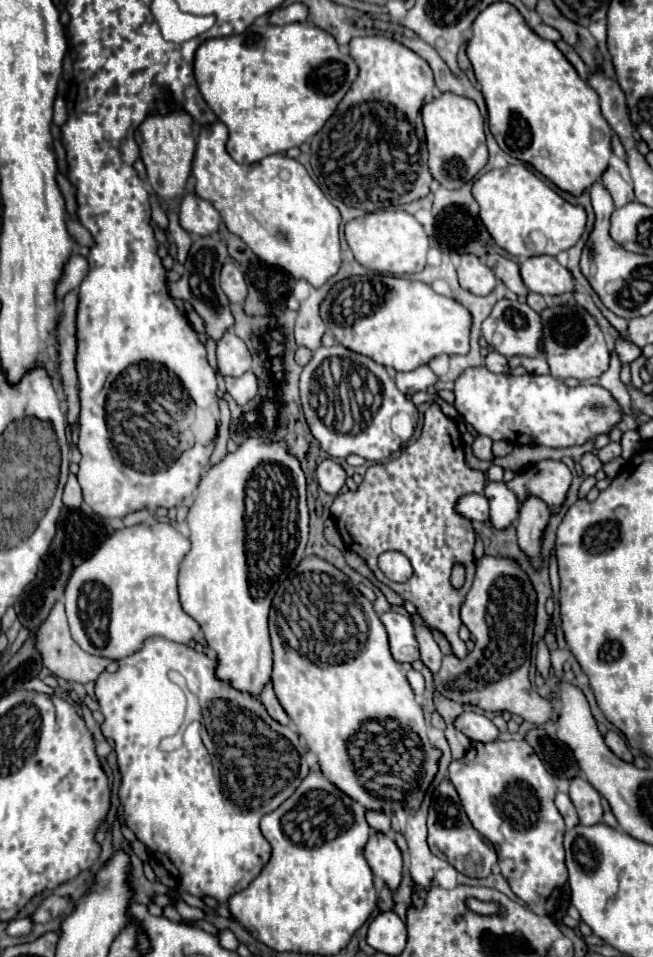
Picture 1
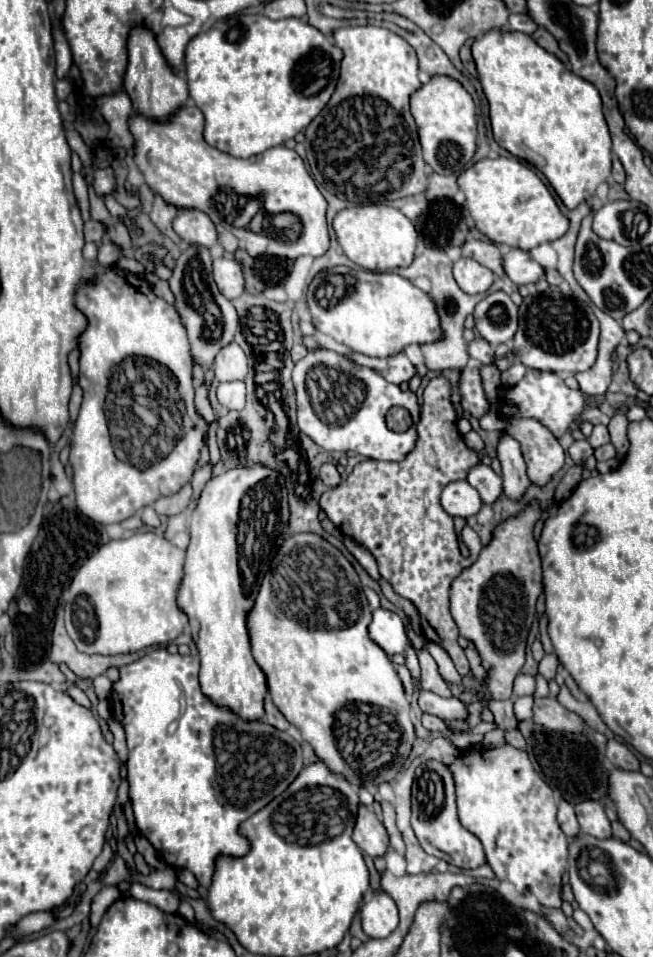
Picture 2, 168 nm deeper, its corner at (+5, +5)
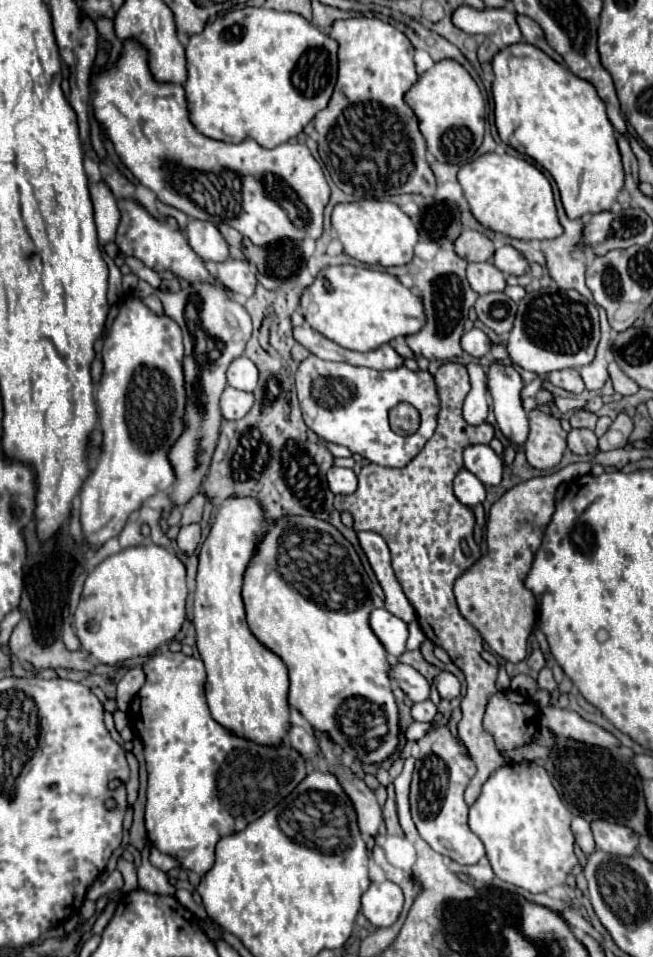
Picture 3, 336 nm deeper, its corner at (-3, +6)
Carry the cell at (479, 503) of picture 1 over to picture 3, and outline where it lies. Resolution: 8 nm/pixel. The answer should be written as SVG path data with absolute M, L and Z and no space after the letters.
M461 470L455 480L453 480L453 486L455 486L455 496L461 504L473 508L481 502L485 502L485 486L479 482L477 476L473 476L469 470Z

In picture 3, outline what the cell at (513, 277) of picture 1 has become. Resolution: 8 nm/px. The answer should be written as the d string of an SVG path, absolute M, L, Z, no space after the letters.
M463 230L455 240L455 252L467 262L487 262L493 260L495 244L489 236L477 230Z

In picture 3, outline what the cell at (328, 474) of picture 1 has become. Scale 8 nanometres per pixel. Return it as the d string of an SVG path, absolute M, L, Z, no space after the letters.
M333 466L327 472L327 482L333 494L353 494L357 488L357 476L349 468L337 468Z

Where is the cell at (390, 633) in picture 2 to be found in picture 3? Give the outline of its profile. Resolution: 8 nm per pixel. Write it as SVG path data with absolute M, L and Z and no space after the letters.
M379 608L379 610L371 612L369 624L371 624L371 630L375 632L375 636L381 640L381 644L385 646L385 650L391 656L397 658L407 650L405 644L409 638L409 630L401 618L393 616L385 608Z

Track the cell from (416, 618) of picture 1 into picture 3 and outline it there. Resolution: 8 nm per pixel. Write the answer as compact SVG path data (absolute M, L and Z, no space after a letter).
M445 670L437 674L435 686L437 686L441 698L449 698L449 700L451 700L451 698L457 698L457 696L461 694L461 684L459 684L459 680L457 680L451 672L445 672Z

